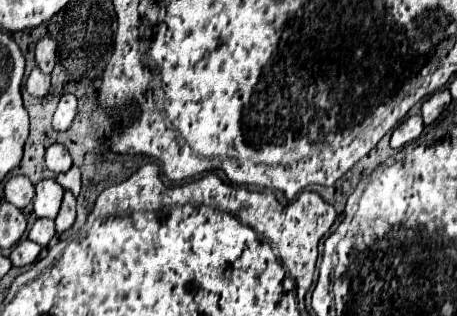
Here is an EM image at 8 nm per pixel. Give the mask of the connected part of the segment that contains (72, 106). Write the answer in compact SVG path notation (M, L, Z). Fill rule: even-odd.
M72 93L62 95L62 99L58 103L58 109L54 113L54 119L52 119L52 127L56 131L66 131L76 117L76 107L78 107L78 103L76 103L76 97Z

